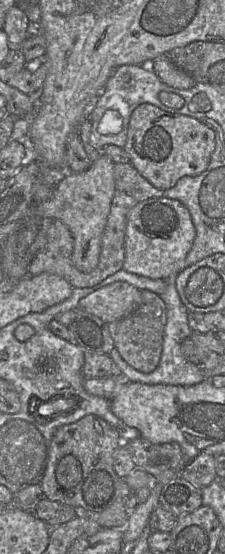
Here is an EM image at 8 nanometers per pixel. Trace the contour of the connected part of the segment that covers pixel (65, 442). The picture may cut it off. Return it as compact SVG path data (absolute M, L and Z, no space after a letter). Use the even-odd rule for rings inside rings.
M96 415L61 426L51 440L40 483L45 498L88 512L104 511L117 498L125 498L131 489L114 470L114 454L122 443L118 431Z

